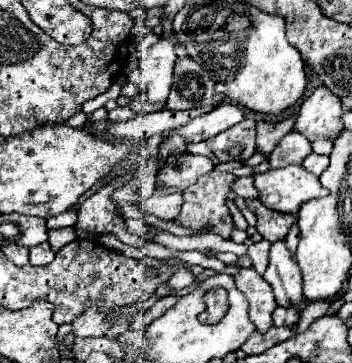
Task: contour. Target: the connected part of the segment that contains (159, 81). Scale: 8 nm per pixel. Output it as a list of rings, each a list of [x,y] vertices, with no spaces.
[[[168,39],[156,41],[148,53],[144,55],[140,63],[140,75],[148,83],[148,101],[150,103],[160,103],[168,99],[170,87],[172,87],[172,75],[174,75],[174,63],[176,63],[176,53],[174,53],[176,43]]]

